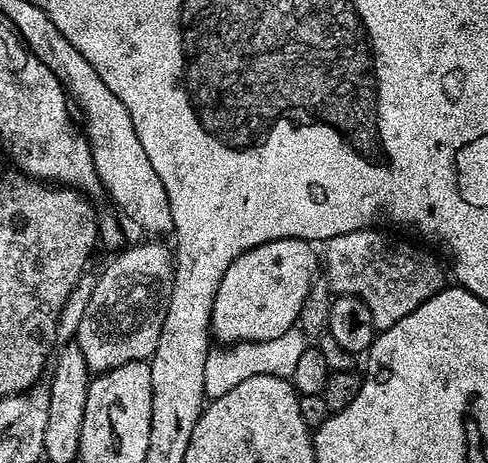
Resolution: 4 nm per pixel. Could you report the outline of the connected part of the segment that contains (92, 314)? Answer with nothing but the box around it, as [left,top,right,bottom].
[73,243,173,373]

